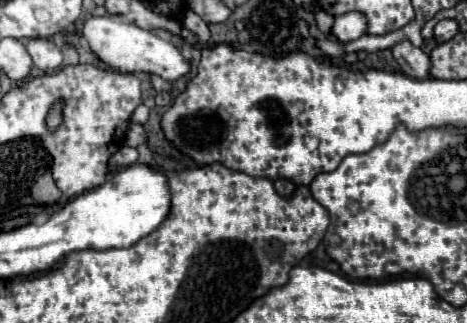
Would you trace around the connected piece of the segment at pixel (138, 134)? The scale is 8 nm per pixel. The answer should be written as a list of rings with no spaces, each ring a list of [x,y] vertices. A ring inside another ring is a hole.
[[[131,123],[131,125],[129,125],[129,131],[127,131],[127,135],[125,135],[125,145],[129,145],[129,147],[139,147],[139,145],[143,145],[145,141],[147,141],[147,137],[145,137],[143,127],[137,125],[137,123]]]

